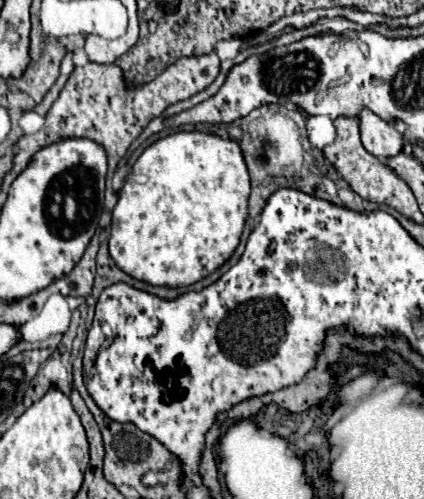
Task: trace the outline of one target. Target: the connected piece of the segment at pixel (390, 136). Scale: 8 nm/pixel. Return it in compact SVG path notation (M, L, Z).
M362 109L358 113L358 129L362 145L368 153L374 157L392 157L402 149L402 137L380 117L376 117L372 111Z

